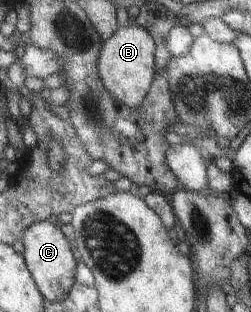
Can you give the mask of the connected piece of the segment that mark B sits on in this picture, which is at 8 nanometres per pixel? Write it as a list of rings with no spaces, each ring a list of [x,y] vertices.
[[[132,22],[126,27],[118,26],[118,29],[112,33],[112,37],[105,40],[99,61],[100,77],[104,80],[108,91],[112,92],[114,99],[120,100],[120,103],[132,109],[144,105],[152,82],[155,81],[155,74],[158,73],[155,47],[155,38],[151,32]]]

